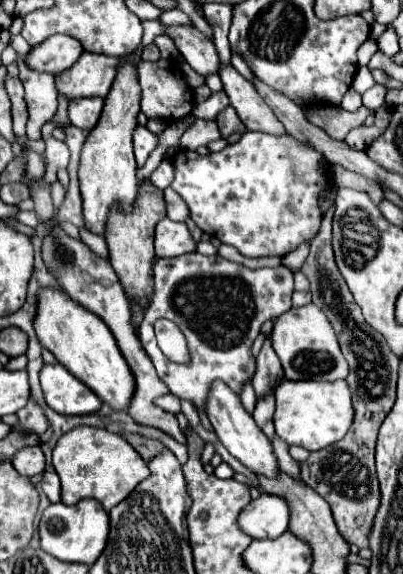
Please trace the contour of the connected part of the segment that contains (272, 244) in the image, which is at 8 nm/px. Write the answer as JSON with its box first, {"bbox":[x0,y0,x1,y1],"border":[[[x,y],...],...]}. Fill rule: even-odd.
{"bbox":[171,132,331,256],"border":[[[245,132],[239,142],[209,156],[199,156],[191,150],[177,152],[173,158],[175,180],[171,182],[171,188],[187,202],[193,222],[203,232],[219,238],[223,244],[235,246],[243,256],[285,256],[303,240],[315,238],[319,230],[321,212],[317,208],[317,196],[331,184],[329,172],[319,168],[323,160],[325,158],[317,150],[291,136],[277,138],[262,132]]]}

